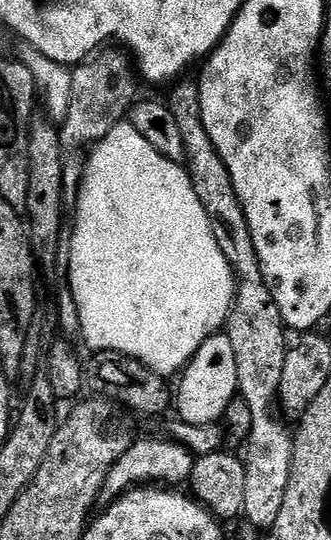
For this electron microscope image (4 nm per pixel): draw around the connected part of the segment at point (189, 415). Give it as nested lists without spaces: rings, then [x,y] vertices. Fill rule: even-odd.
[[[225,333],[210,335],[204,345],[193,355],[176,383],[177,418],[188,425],[217,423],[225,416],[228,405],[238,395],[236,352]]]

